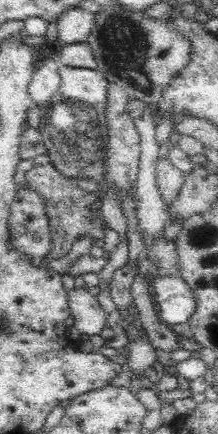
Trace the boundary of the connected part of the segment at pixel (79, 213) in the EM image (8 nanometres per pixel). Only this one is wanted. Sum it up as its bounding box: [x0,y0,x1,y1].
[23,163,105,259]

